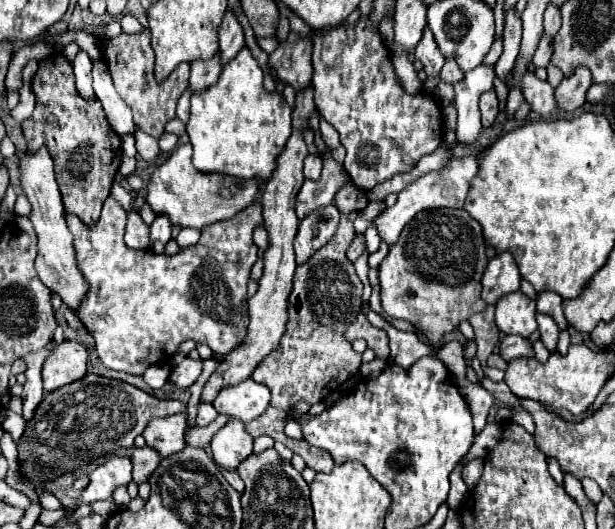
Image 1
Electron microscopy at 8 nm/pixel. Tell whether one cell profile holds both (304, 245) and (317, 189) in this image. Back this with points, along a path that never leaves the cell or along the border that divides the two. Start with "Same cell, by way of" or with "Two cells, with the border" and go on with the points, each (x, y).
Two cells, with the border (303, 218), (306, 218), (311, 212), (315, 212), (315, 210), (320, 210), (334, 203)

